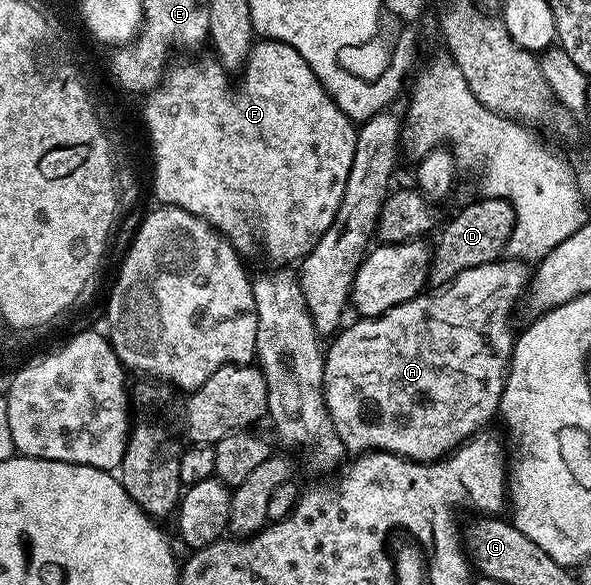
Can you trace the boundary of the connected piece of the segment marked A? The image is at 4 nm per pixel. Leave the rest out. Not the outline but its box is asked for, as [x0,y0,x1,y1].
[323,257,529,463]

